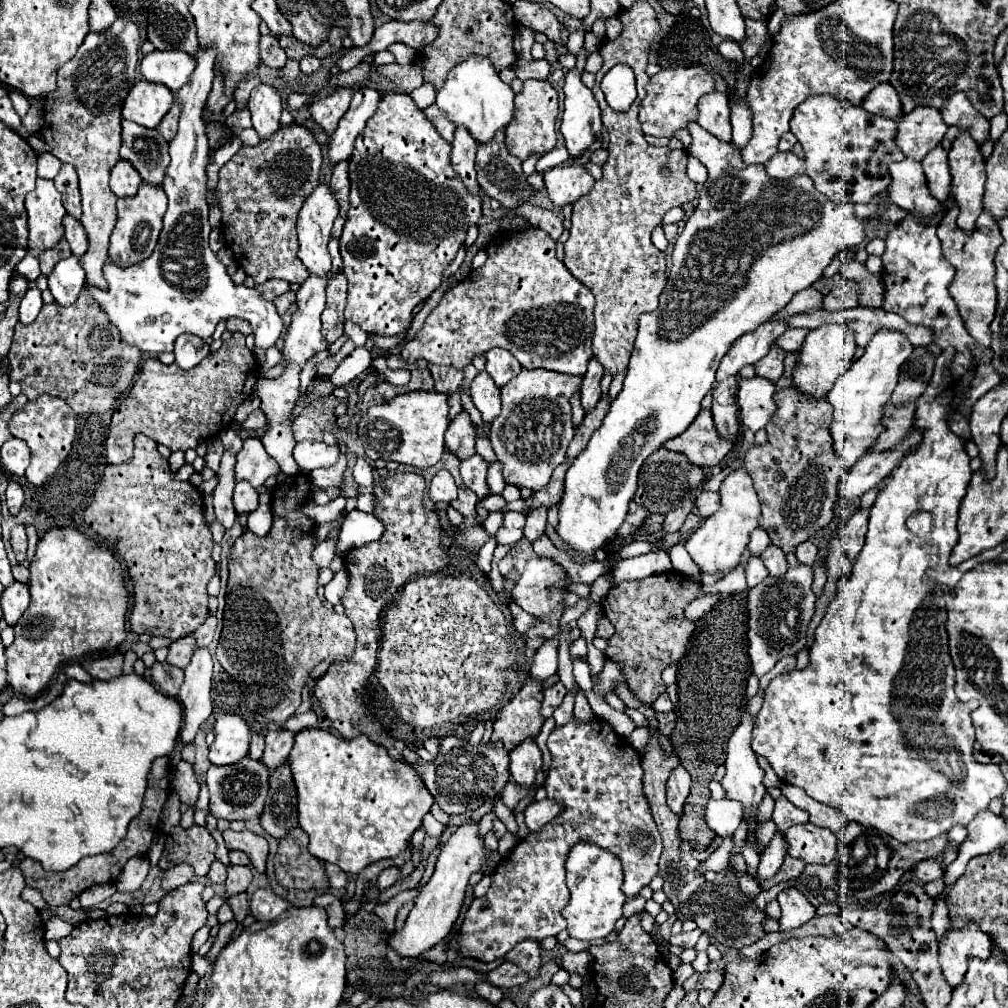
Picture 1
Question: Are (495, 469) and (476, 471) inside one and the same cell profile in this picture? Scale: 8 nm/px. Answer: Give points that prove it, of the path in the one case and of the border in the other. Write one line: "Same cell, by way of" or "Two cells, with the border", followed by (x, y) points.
Two cells, with the border (489, 464), (487, 482), (490, 486), (491, 494)

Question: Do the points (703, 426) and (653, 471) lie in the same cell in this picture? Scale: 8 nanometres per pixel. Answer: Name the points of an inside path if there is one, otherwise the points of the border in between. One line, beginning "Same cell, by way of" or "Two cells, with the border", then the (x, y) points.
Two cells, with the border (664, 446), (666, 449), (678, 453), (683, 453), (688, 458), (688, 461), (692, 463), (692, 465), (697, 465), (698, 467), (702, 468)

